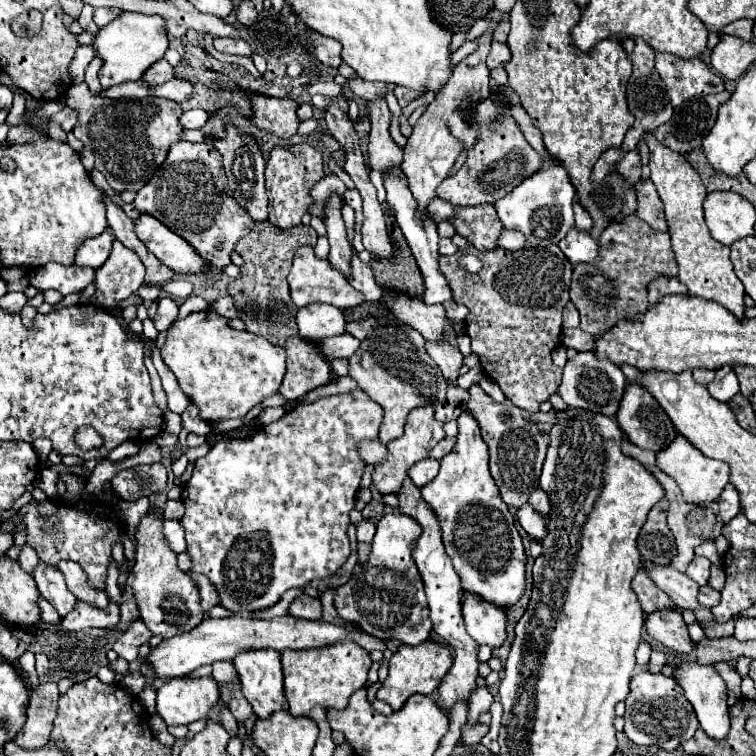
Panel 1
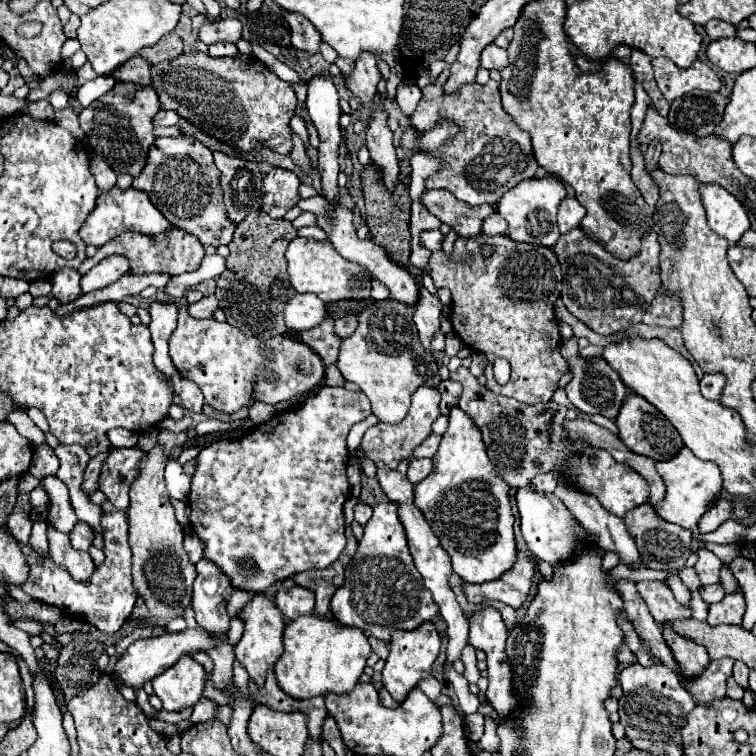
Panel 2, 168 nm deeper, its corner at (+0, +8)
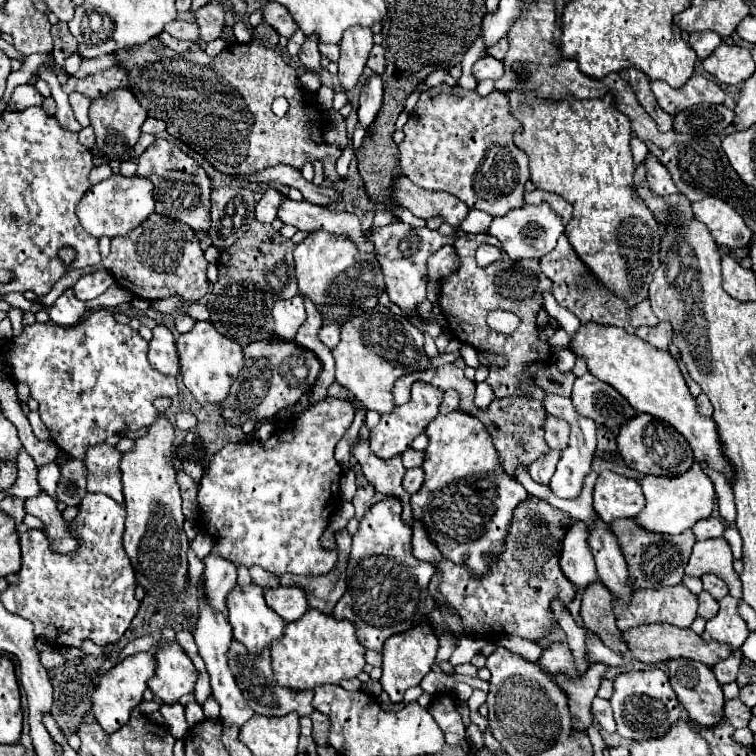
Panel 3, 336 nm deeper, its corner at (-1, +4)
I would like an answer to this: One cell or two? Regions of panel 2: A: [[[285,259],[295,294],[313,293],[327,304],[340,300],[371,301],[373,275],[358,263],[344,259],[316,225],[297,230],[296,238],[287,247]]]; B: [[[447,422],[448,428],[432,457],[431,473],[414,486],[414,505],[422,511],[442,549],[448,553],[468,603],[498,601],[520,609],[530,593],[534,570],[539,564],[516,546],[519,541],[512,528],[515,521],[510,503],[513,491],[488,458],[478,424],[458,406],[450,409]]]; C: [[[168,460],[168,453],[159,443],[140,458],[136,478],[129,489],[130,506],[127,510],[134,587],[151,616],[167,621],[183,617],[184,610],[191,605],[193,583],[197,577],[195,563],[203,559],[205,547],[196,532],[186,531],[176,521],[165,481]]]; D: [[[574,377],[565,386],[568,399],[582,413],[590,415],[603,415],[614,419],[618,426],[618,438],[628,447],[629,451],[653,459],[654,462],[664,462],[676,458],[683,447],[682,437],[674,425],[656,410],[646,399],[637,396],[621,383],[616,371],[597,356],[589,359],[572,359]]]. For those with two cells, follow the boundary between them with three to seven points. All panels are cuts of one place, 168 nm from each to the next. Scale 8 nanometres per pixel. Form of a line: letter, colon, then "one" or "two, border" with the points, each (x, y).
A: two, border (297, 236), (311, 238), (325, 240)
B: two, border (518, 547), (511, 567), (496, 578), (478, 583), (461, 580)
C: two, border (186, 531), (182, 539), (182, 546), (187, 557), (194, 564)
D: two, border (629, 392), (622, 401), (615, 420)

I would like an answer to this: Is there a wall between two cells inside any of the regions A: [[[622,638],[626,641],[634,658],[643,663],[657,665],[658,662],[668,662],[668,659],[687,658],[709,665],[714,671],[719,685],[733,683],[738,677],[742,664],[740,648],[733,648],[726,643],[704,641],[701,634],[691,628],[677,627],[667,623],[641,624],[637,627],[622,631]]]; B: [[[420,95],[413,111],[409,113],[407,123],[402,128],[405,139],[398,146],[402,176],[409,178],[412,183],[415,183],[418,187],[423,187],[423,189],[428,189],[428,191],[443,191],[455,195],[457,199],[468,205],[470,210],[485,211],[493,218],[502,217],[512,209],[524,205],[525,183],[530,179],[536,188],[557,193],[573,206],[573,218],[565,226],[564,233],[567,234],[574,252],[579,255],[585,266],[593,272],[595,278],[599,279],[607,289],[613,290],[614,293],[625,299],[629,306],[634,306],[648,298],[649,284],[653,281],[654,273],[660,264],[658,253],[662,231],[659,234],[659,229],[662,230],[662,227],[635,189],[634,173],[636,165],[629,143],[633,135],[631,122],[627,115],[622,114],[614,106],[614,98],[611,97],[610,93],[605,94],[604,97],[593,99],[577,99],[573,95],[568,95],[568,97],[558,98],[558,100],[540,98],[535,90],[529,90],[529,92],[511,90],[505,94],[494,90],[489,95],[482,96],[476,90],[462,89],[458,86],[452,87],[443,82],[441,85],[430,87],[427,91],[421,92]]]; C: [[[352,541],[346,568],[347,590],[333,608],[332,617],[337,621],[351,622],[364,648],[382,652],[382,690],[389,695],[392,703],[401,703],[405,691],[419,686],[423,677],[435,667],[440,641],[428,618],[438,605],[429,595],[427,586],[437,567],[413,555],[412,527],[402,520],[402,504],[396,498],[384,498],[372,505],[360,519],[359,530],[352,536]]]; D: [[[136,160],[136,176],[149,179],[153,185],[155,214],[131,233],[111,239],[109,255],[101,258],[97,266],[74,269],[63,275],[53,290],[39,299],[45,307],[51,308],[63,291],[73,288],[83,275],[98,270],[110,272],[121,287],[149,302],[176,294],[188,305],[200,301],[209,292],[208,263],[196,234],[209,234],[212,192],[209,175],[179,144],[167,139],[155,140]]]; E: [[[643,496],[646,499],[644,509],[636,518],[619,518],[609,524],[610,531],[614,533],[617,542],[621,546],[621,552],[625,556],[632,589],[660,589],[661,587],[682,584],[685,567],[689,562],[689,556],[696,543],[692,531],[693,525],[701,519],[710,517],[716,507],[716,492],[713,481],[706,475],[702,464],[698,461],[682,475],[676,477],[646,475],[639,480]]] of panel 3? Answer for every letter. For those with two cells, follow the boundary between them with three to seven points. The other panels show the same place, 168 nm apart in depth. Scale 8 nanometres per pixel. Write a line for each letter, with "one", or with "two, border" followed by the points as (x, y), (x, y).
A: two, border (736, 648), (730, 655), (723, 658), (712, 668)
B: two, border (505, 94), (510, 112), (520, 123), (513, 134), (513, 141), (526, 154), (530, 178)
C: two, border (427, 620), (422, 620), (412, 629), (392, 634), (384, 642), (382, 651)
D: two, border (155, 212), (180, 220), (196, 232)
E: two, border (636, 518), (639, 525), (659, 533), (678, 534), (688, 527), (691, 528)

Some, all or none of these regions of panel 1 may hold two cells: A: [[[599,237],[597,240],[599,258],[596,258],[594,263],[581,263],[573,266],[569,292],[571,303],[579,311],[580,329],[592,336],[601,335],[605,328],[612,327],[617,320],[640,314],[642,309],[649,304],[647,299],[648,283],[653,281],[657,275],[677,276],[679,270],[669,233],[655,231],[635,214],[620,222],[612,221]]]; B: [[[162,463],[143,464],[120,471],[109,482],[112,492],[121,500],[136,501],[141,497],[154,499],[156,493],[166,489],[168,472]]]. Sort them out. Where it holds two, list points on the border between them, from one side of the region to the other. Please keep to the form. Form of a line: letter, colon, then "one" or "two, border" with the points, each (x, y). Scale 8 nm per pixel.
A: one
B: one

